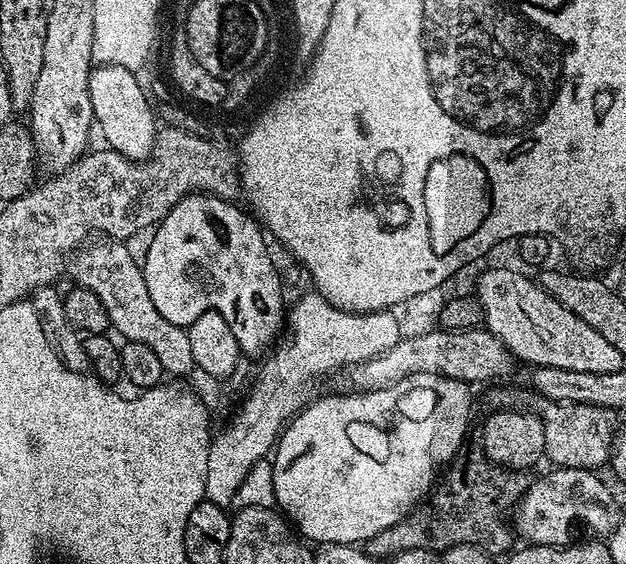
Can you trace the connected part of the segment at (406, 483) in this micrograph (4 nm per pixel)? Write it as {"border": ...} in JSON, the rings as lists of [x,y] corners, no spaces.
{"border":[[[423,372],[422,374],[410,374],[408,378],[402,378],[402,382],[394,382],[382,390],[350,392],[339,394],[340,396],[324,396],[321,400],[313,399],[297,416],[288,421],[274,445],[274,455],[271,457],[270,463],[273,472],[275,507],[291,521],[295,531],[305,541],[316,546],[328,543],[360,546],[370,538],[374,538],[374,534],[382,534],[382,530],[386,530],[404,519],[433,491],[442,469],[452,463],[457,450],[461,444],[465,443],[466,437],[469,435],[469,433],[467,434],[468,415],[472,412],[472,396],[468,393],[468,388],[469,385],[465,381],[451,380],[445,376]]]}

